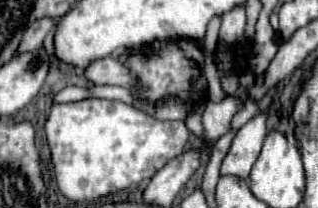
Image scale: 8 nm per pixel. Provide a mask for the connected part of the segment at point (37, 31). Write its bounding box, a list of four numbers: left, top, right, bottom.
[16,18,54,54]

